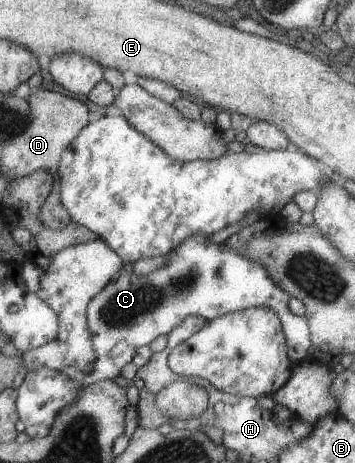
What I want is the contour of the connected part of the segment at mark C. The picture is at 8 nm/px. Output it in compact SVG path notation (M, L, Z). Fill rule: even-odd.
M201 232L185 238L168 253L171 260L167 260L165 266L144 276L125 272L93 295L85 310L93 348L93 366L89 366L89 370L67 366L59 369L63 376L83 387L112 380L120 375L122 366L133 358L137 348L145 347L161 334L167 334L185 316L191 314L212 321L223 314L258 306L270 308L279 317L291 364L296 365L315 355L307 318L289 311L287 301L290 296L269 278L269 272L259 262L251 262L249 258L225 248L222 243L209 242L209 235Z

